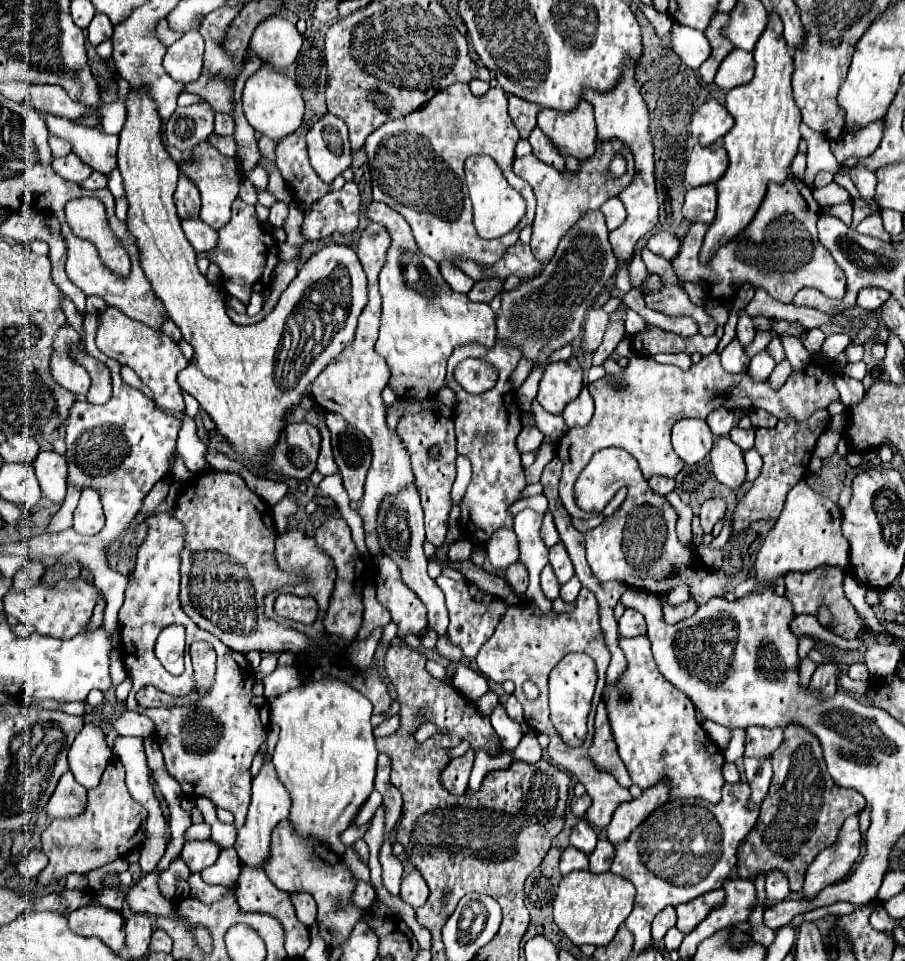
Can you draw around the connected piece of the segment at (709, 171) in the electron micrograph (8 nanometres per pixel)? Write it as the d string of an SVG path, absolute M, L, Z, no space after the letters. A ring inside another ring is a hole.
M722 141L710 147L694 145L686 163L684 179L690 187L700 187L716 183L726 173L726 169L728 169L728 155Z

